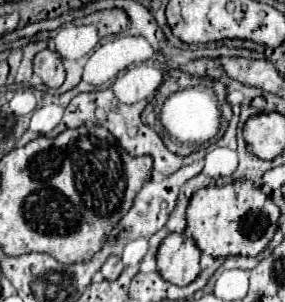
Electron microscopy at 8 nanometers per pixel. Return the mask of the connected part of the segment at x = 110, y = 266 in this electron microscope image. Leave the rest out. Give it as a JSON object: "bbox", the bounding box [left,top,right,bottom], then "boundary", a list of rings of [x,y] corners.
{"bbox":[102,256,124,280],"boundary":[[[110,256],[106,262],[104,262],[104,266],[102,266],[102,274],[104,274],[104,278],[106,280],[116,280],[118,276],[120,276],[120,272],[124,270],[124,264],[122,264],[122,260],[118,258],[118,256]]]}

